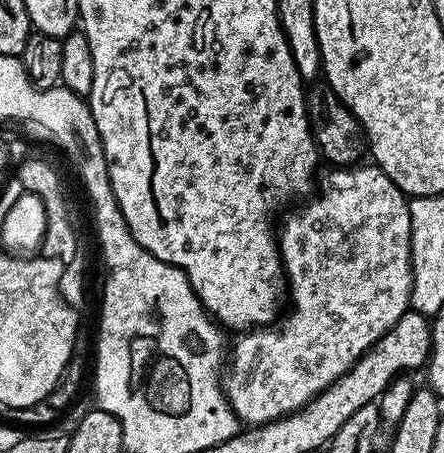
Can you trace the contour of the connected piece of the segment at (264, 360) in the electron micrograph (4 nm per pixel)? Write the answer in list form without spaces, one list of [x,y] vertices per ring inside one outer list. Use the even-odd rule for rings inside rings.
[[[373,163],[329,171],[323,181],[321,178],[317,192],[302,203],[307,205],[288,214],[277,234],[282,268],[288,278],[288,301],[294,304],[290,314],[269,327],[247,332],[234,349],[230,374],[224,377],[227,401],[239,422],[251,426],[297,413],[337,377],[343,377],[411,308],[414,272],[410,262],[410,203],[406,194]]]

